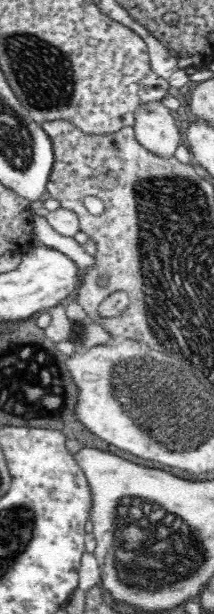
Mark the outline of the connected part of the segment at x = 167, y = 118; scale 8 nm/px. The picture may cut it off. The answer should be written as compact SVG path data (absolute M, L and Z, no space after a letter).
M161 101L137 107L134 130L136 140L147 151L162 158L173 157L182 144L182 124L173 118Z

